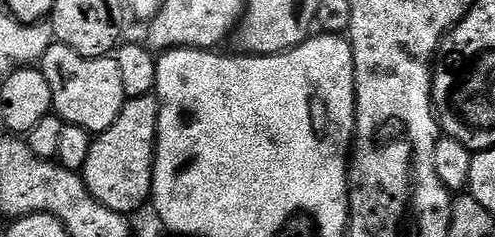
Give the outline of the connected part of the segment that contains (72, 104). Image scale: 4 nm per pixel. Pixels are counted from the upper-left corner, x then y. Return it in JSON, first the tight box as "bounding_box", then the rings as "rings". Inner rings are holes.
{"bounding_box":[39,43,127,135],"rings":[[[53,43],[41,56],[39,68],[47,79],[47,87],[51,87],[53,113],[66,125],[83,127],[96,135],[107,131],[107,127],[119,119],[127,98],[116,56],[84,57],[71,51],[71,47]]]}

